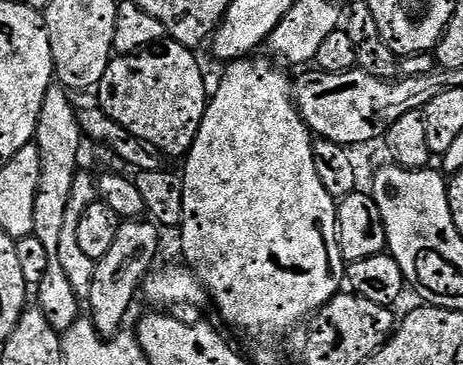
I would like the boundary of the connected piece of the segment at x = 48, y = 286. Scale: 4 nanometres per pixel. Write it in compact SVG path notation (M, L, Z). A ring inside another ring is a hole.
M55 83L47 89L45 101L42 103L41 115L38 116L38 125L35 131L34 144L40 155L40 175L33 205L33 232L32 236L41 241L47 250L47 271L43 279L35 287L37 292L37 307L42 311L49 324L58 333L67 330L78 320L80 300L63 273L57 245L59 234L63 228L63 218L70 205L72 185L79 167L77 159L79 149L83 143L82 130L79 127L78 114L64 87Z

